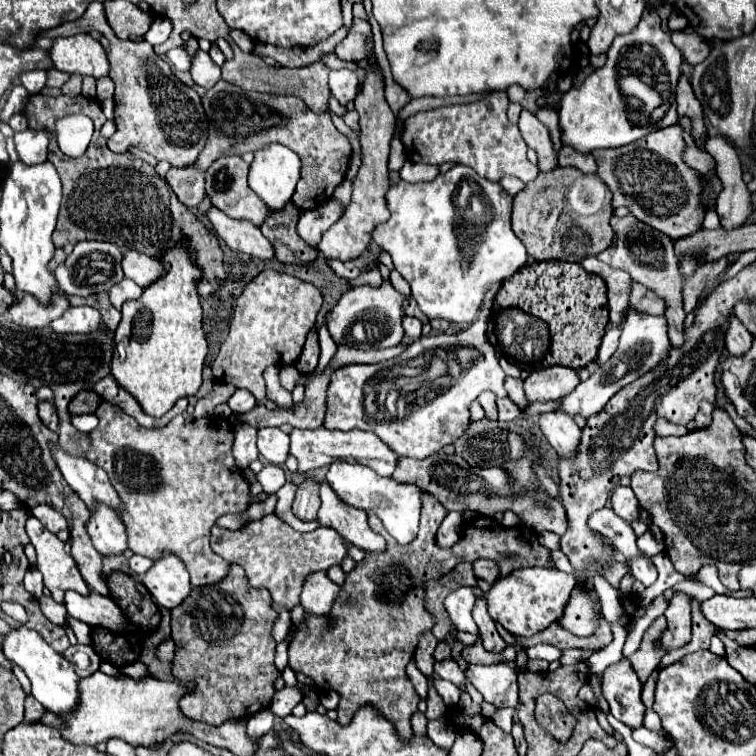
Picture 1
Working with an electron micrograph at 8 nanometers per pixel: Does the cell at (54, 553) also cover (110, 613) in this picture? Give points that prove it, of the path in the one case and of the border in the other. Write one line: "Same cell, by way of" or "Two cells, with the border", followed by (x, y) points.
Two cells, with the border (64, 605), (66, 591), (72, 590), (73, 592), (78, 592), (79, 594), (81, 594), (81, 596), (91, 595), (92, 591)

